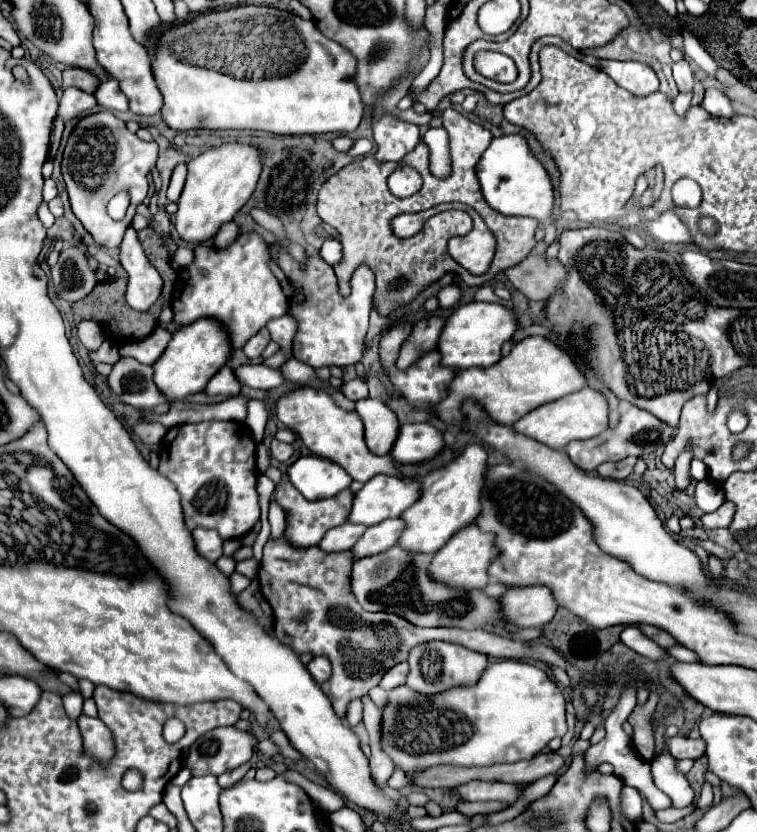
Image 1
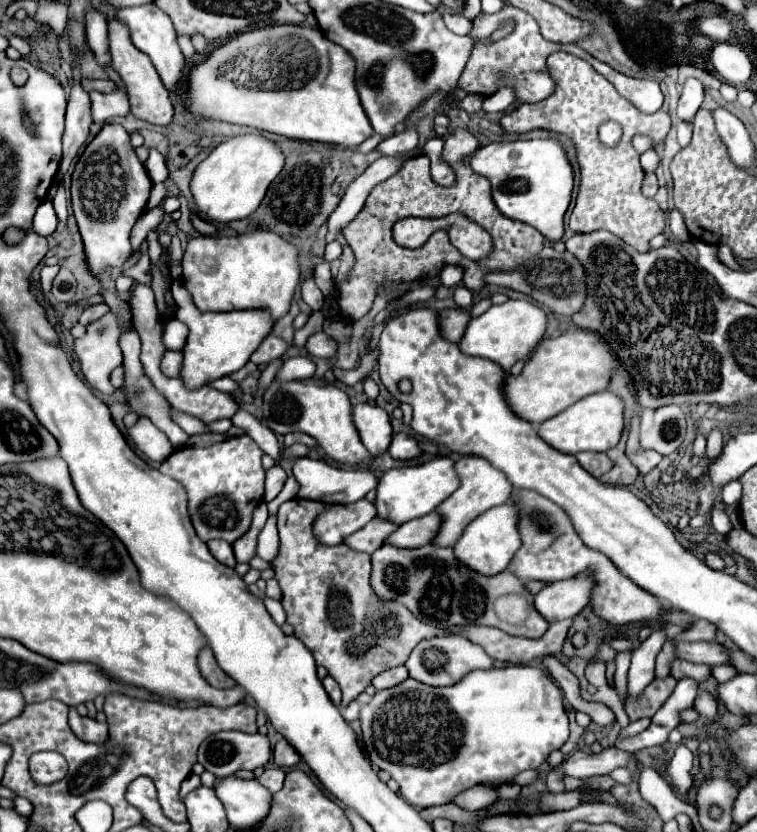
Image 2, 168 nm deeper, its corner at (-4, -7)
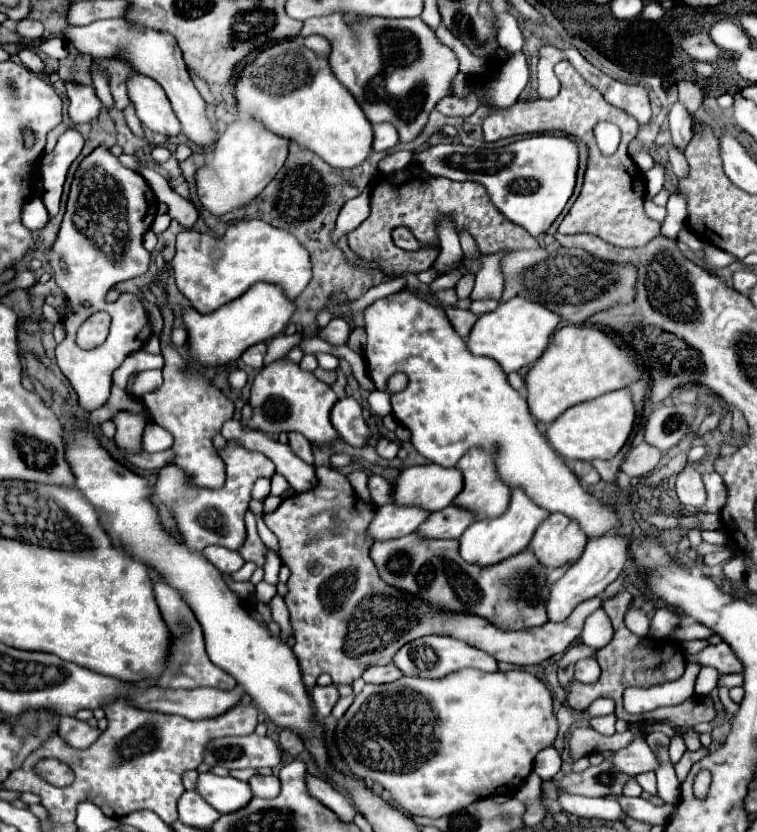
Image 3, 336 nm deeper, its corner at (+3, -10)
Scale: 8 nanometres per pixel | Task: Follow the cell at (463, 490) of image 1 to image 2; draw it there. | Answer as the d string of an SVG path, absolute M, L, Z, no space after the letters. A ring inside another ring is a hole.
M476 455L460 457L456 461L456 473L460 475L460 487L436 509L442 515L442 525L440 525L440 531L434 539L434 543L440 547L452 547L460 539L464 527L472 519L476 519L478 515L482 515L484 511L488 511L496 505L506 503L510 493L512 493L512 485L508 483L506 475L502 471L496 471L496 467L492 467L482 457L476 457Z

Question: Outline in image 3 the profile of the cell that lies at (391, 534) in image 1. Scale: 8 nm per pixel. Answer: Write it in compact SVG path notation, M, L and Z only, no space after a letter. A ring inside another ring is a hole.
M447 506L445 510L433 512L417 530L415 534L425 540L437 538L459 538L475 518L467 510L459 510L457 506Z

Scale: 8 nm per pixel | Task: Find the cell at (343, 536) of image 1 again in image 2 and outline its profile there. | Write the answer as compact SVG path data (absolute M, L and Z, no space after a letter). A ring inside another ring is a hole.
M372 519L366 527L362 527L360 531L356 531L354 535L346 537L344 543L356 551L364 551L364 553L374 553L386 539L388 535L392 535L398 529L396 523L388 523L386 519Z

